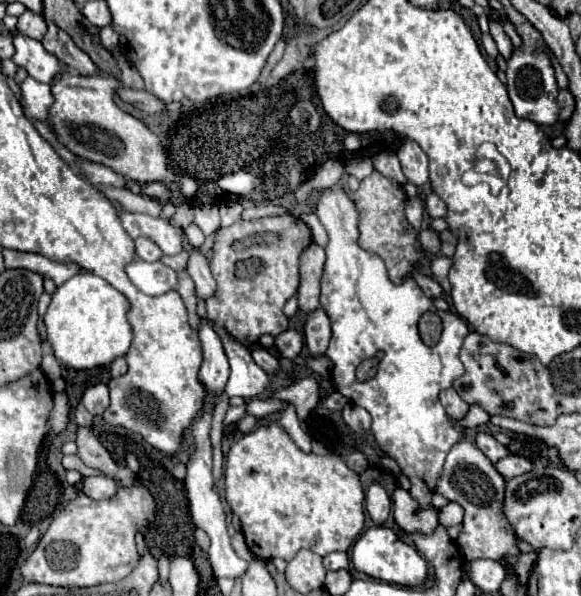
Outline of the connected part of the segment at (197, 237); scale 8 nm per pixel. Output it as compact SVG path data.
M191 224L191 226L187 226L187 228L185 228L185 236L189 238L189 242L191 242L195 248L199 248L199 246L203 244L203 240L205 240L205 236L203 236L201 228L199 228L199 226L195 226L195 224Z

